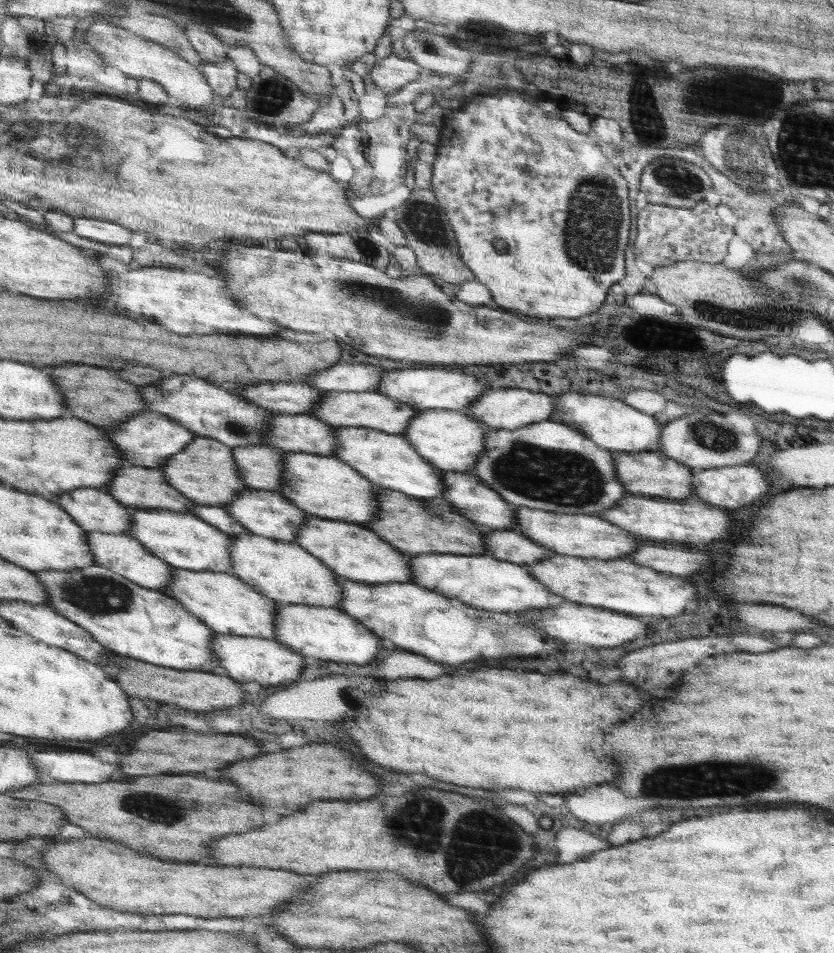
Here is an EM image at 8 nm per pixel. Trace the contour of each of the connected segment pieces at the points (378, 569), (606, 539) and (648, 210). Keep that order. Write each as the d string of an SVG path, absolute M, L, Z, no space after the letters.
M311 515L307 519L294 543L319 557L329 569L347 580L360 583L410 583L414 578L410 556L379 537L371 529L357 523L323 519Z
M519 507L516 512L516 531L526 535L536 543L552 549L561 555L570 555L583 559L620 559L627 558L628 554L634 554L640 546L647 544L640 536L611 524L598 515L564 514L558 512L546 512L534 508Z
M708 201L692 208L671 207L662 204L646 205L637 217L637 237L633 253L653 267L667 267L684 261L722 263L728 254L730 238L734 230L724 226L716 214L716 208L708 206Z

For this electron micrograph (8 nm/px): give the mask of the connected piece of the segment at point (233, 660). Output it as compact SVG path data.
M218 634L214 640L214 651L220 657L220 666L214 672L232 676L241 683L258 682L264 686L276 686L298 680L304 670L306 658L276 639L266 637Z

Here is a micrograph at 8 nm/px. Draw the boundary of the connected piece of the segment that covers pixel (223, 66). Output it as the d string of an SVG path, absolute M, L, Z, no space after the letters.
M227 56L218 63L200 64L200 68L206 73L208 81L216 89L218 95L230 98L230 94L238 88L240 69L238 65L234 65L234 59Z

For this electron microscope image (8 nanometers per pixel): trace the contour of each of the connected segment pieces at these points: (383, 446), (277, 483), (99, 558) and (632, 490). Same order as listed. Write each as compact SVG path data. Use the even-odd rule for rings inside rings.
M336 427L334 456L352 465L382 489L396 490L416 499L442 497L446 488L446 474L424 459L404 434L392 434L368 427Z
M266 444L234 449L240 465L240 475L248 489L273 491L280 488L284 480L284 456L288 451Z
M94 531L91 532L91 545L97 564L111 568L146 588L164 590L174 582L174 572L176 572L177 566L150 551L138 538L127 534L116 535Z
M662 451L614 452L615 468L619 481L629 494L656 498L692 498L695 470L679 461L668 458Z

